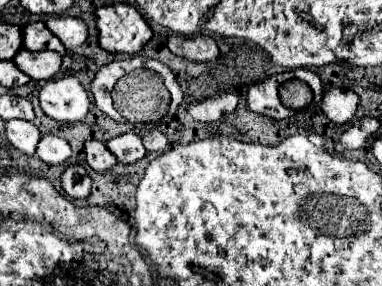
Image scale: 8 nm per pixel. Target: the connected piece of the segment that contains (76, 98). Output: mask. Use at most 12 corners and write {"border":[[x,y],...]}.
{"border":[[76,77],[50,79],[40,89],[42,111],[76,123],[90,109]]}

